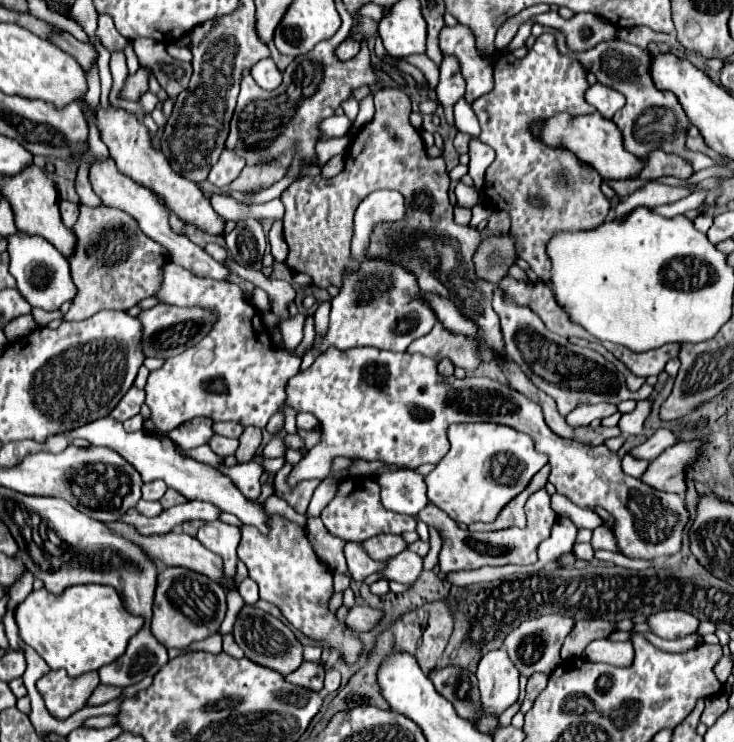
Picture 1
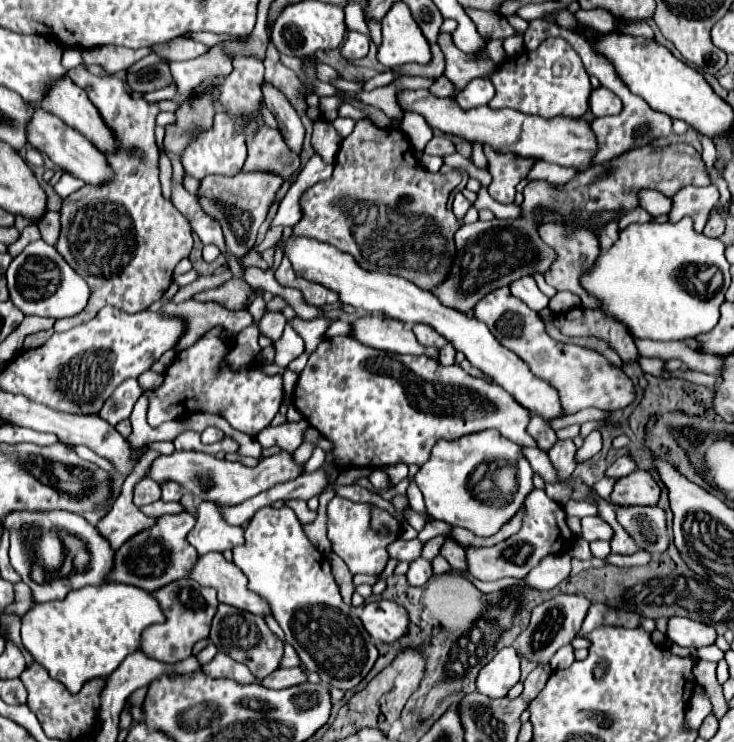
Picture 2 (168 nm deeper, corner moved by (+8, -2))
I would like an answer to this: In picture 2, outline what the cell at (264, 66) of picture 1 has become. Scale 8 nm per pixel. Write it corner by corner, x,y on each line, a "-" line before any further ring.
264,82
262,94
264,94
266,106
270,108
270,112
274,114
274,118
278,122
278,130
284,136
284,142
288,144
288,148
292,152
300,154
302,144
304,144
304,126
302,126
298,112
292,108
292,104
286,100
286,96
280,90
276,90
272,84

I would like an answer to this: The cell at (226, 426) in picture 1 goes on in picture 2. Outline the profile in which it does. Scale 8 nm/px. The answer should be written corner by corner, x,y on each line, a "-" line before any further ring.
208,426
204,432
202,432
202,444
214,444
214,442
220,442
224,438
224,432
216,426

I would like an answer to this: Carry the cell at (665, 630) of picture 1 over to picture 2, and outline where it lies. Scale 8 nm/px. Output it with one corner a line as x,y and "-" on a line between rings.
670,618
668,622
668,632
666,636
680,644
680,646
690,646
690,648
702,648
716,644
716,630
708,624
694,622
688,618

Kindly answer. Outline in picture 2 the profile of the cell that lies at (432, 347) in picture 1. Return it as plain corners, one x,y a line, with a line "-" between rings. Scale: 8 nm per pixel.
416,324
414,326
414,334
418,338
420,344
426,344
426,346
436,346
436,348
442,348
446,344
446,338
442,338
434,328
426,326
426,324

